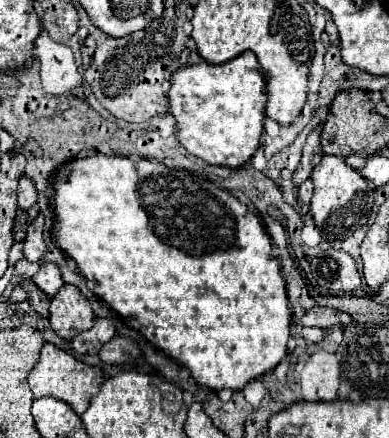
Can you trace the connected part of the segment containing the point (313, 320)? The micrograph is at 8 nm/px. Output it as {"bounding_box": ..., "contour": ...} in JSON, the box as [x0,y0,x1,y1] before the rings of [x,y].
{"bounding_box":[301,307,353,327],"contour":[[[311,307],[305,311],[301,325],[305,327],[335,327],[335,325],[349,325],[353,323],[353,317],[337,311],[337,309],[329,309],[329,307]]]}

